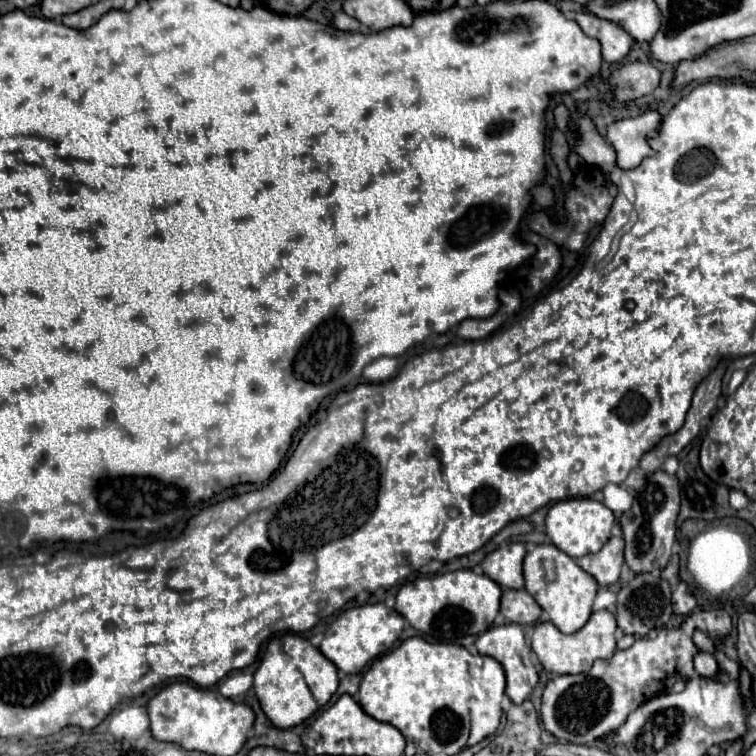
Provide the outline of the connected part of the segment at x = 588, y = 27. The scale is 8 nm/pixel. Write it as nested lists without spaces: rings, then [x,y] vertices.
[[[577,13],[575,19],[585,35],[589,35],[601,43],[601,55],[605,61],[619,63],[631,51],[633,39],[619,25],[605,21],[605,19],[597,19],[587,13]]]

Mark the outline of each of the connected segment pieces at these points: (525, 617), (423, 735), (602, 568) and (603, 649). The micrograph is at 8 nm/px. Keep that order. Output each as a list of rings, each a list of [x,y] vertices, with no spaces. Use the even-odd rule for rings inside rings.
[[[505,589],[501,595],[501,615],[505,617],[505,623],[533,625],[541,615],[541,607],[525,589]]]
[[[414,636],[403,641],[397,649],[377,657],[371,663],[359,687],[359,705],[373,719],[397,727],[407,741],[413,741],[427,755],[435,755],[435,753],[457,755],[459,747],[471,747],[469,717],[471,717],[471,731],[479,731],[479,741],[483,741],[485,737],[497,731],[501,723],[501,715],[503,715],[503,711],[469,711],[469,695],[473,695],[473,691],[485,691],[485,699],[497,699],[497,691],[501,691],[501,687],[505,687],[505,671],[493,657],[471,655],[465,647],[456,643],[443,643],[442,641],[431,643],[421,639],[421,636]],[[443,708],[452,710],[462,719],[462,728],[455,725],[451,729],[449,717],[447,717],[447,723],[443,725],[445,721]]]
[[[611,537],[599,553],[577,559],[577,565],[587,571],[601,587],[611,587],[619,581],[623,567],[623,537]]]
[[[595,611],[589,621],[575,633],[565,635],[561,633],[551,621],[547,623],[537,623],[533,627],[531,635],[531,649],[541,661],[541,665],[559,675],[575,675],[575,673],[585,673],[593,665],[595,659],[611,659],[615,653],[615,615],[609,611]]]

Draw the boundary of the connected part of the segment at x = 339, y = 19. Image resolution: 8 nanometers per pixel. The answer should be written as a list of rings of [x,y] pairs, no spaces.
[[[335,13],[335,27],[341,29],[341,31],[361,31],[361,23],[353,17],[349,17],[347,13]]]

